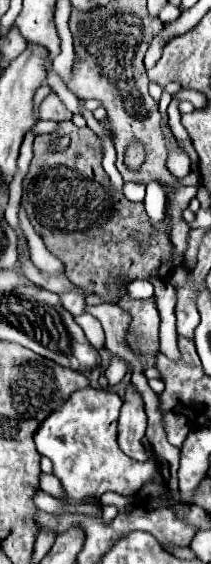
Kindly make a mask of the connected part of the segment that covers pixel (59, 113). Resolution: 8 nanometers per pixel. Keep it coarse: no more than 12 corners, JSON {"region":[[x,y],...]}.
{"region":[[50,92],[40,104],[40,120],[72,120],[58,98]]}

